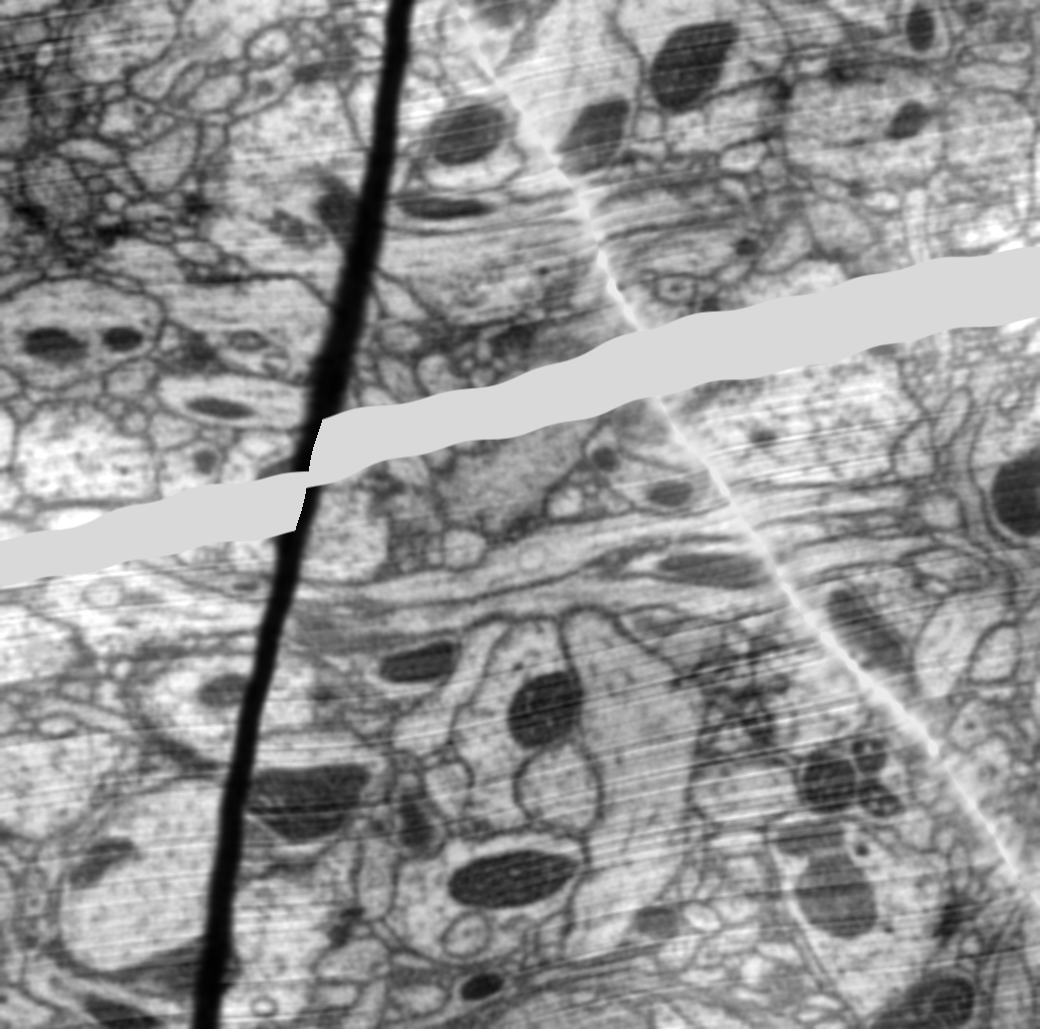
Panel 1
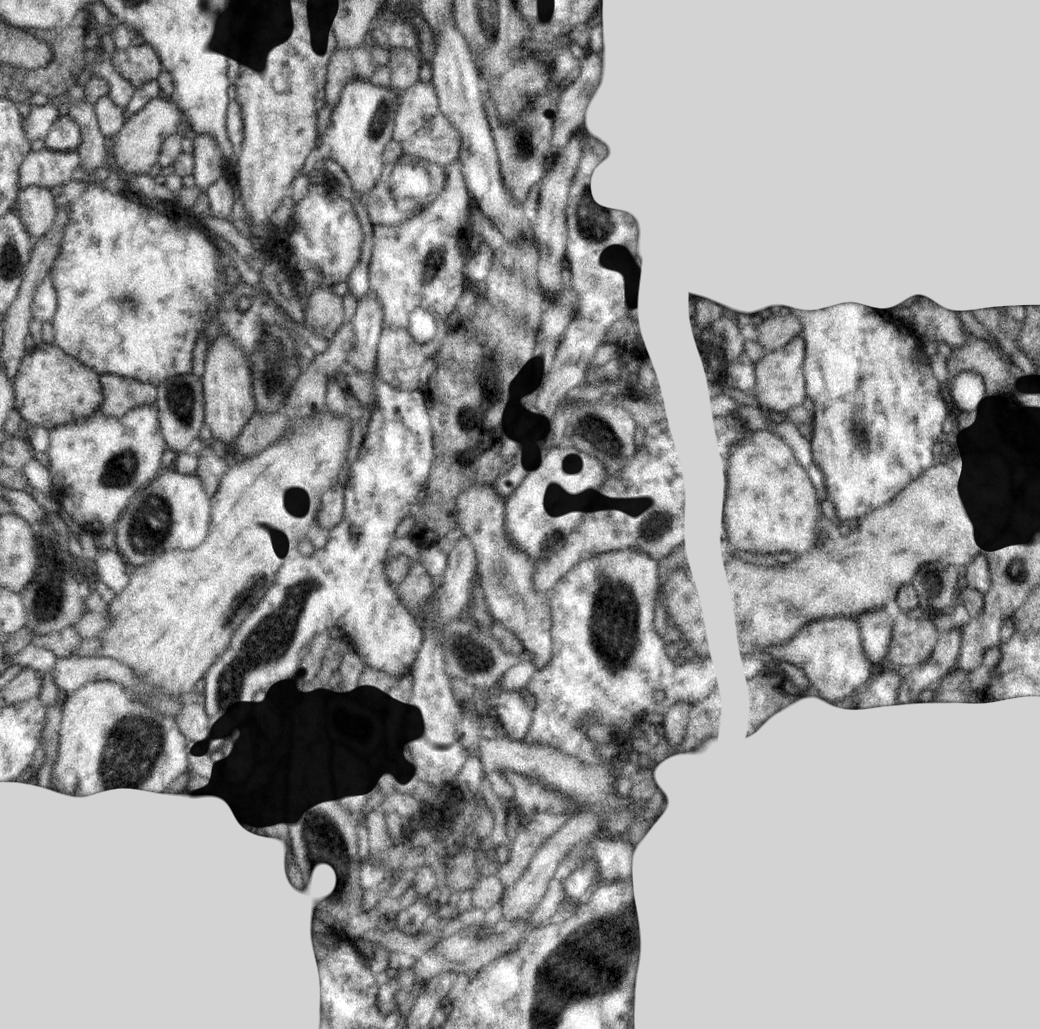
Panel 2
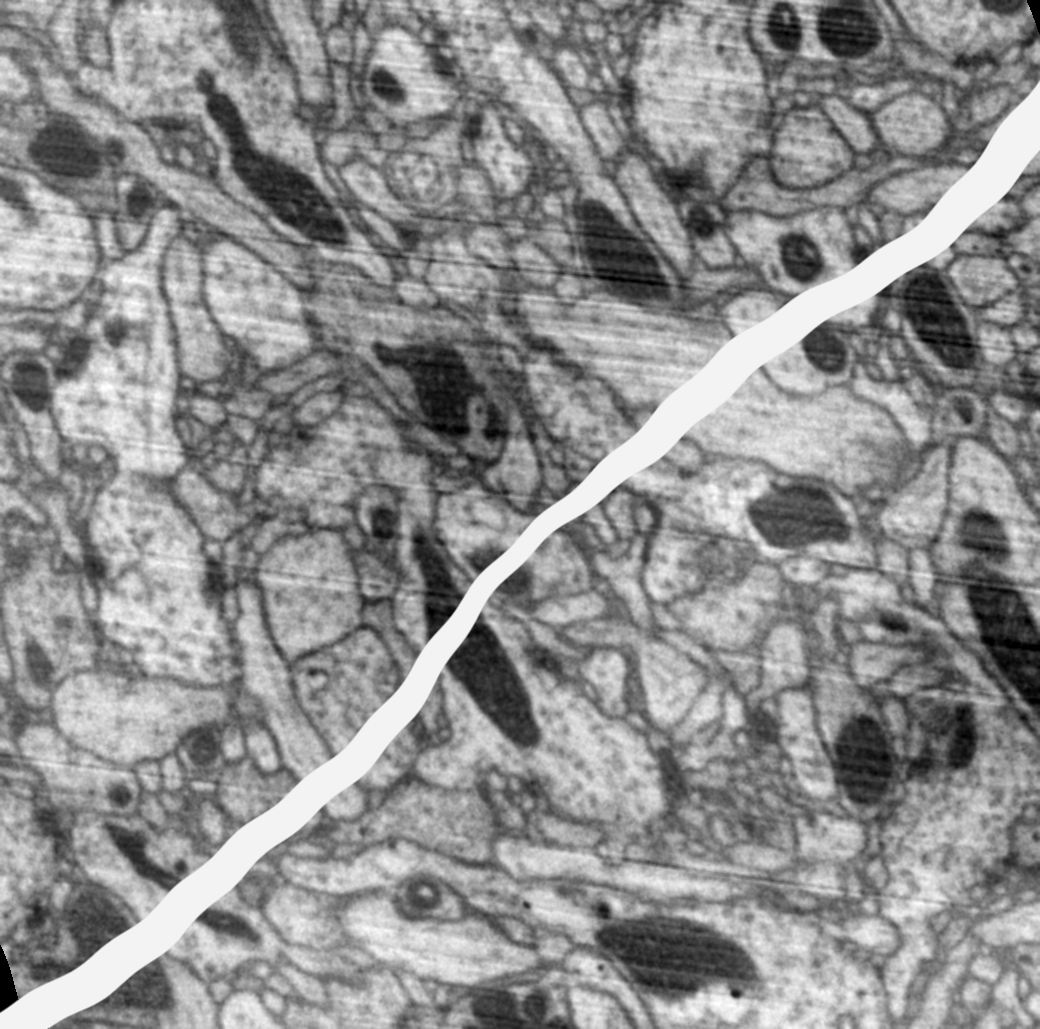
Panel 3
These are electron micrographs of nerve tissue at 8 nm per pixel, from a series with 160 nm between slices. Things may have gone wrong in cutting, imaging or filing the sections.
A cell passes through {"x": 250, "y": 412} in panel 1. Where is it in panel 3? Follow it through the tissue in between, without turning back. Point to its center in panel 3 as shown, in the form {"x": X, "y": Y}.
{"x": 404, "y": 78}

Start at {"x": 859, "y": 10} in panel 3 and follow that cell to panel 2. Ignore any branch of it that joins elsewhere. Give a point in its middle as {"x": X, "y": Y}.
{"x": 0, "y": 254}

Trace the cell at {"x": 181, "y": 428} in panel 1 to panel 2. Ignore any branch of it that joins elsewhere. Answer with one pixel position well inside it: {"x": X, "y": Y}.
{"x": 418, "y": 105}

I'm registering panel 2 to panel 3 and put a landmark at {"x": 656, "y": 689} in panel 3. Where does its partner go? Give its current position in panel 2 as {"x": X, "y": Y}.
{"x": 468, "y": 723}

